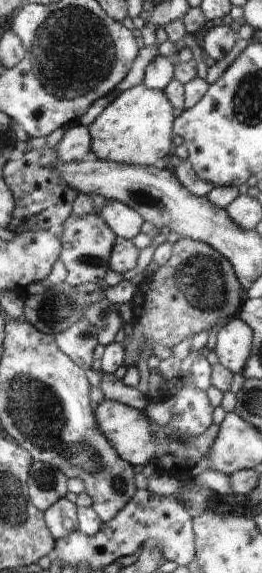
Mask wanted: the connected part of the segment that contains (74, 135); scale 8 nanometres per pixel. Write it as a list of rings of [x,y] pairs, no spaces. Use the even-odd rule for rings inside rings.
[[[72,125],[55,145],[55,155],[63,162],[79,162],[91,151],[88,126]]]

